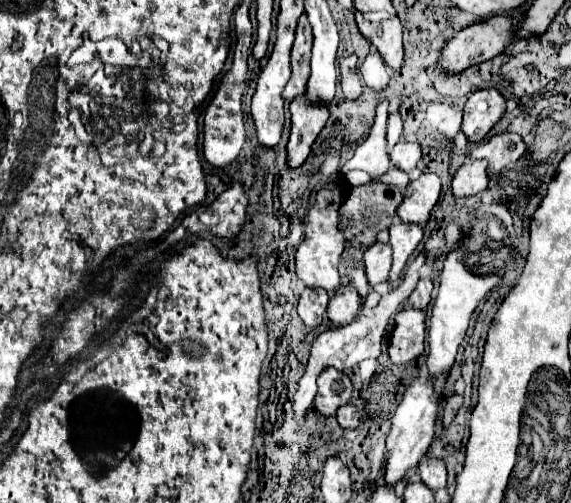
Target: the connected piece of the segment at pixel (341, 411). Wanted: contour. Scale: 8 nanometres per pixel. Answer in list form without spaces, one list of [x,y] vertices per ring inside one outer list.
[[[348,402],[346,406],[338,408],[336,418],[338,418],[338,422],[340,422],[342,428],[356,428],[360,424],[360,410],[356,408],[356,404]]]

